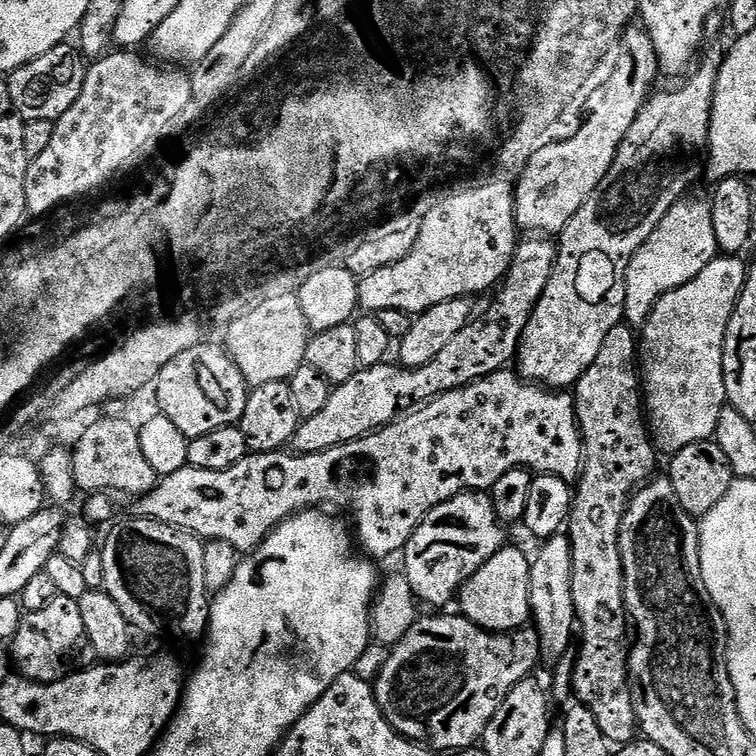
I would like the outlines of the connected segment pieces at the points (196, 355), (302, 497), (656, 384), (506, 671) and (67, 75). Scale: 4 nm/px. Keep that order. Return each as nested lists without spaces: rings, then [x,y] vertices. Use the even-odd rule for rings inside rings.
[[[201,342],[183,350],[162,369],[154,383],[159,411],[174,422],[189,440],[227,424],[239,425],[250,386],[228,355],[227,347]]]
[[[505,370],[490,374],[481,380],[475,380],[474,383],[462,386],[458,390],[450,390],[446,394],[436,396],[428,401],[427,404],[420,405],[419,408],[409,412],[408,415],[400,417],[400,419],[386,425],[384,428],[379,428],[376,432],[371,432],[368,436],[358,438],[354,442],[346,442],[342,446],[334,446],[330,450],[322,450],[318,454],[301,456],[288,450],[254,452],[244,456],[242,462],[234,462],[234,466],[230,466],[230,470],[198,470],[190,467],[175,470],[174,474],[159,477],[154,490],[150,490],[144,496],[139,497],[135,504],[137,510],[140,511],[137,513],[141,517],[157,520],[175,528],[181,528],[183,532],[190,532],[193,536],[199,536],[205,542],[209,540],[230,542],[230,546],[234,546],[234,550],[241,554],[247,554],[255,550],[283,520],[288,520],[296,515],[297,512],[316,510],[323,506],[328,510],[339,510],[341,513],[349,512],[352,515],[353,521],[351,520],[351,523],[354,525],[354,536],[358,541],[359,547],[361,544],[365,548],[363,551],[369,557],[377,558],[376,556],[392,556],[395,552],[396,555],[403,553],[405,546],[408,545],[410,538],[414,534],[414,530],[426,518],[426,514],[430,514],[430,510],[434,510],[442,502],[454,498],[459,492],[490,490],[494,486],[494,482],[498,482],[498,478],[502,478],[502,474],[506,474],[506,470],[527,468],[533,474],[557,476],[569,482],[576,482],[579,481],[580,469],[583,467],[584,443],[580,437],[580,423],[576,421],[576,401],[573,393],[568,390],[553,390],[543,387],[533,381],[525,380],[519,371]]]
[[[736,254],[717,255],[716,259],[712,261],[712,266],[702,274],[698,274],[698,278],[694,278],[690,282],[686,282],[686,286],[662,296],[654,306],[650,318],[642,326],[642,339],[638,344],[638,368],[642,373],[642,403],[646,409],[646,419],[652,443],[655,444],[657,453],[664,454],[664,452],[668,452],[667,454],[675,454],[678,450],[686,450],[686,446],[690,446],[694,442],[702,442],[715,437],[718,414],[722,414],[728,399],[726,382],[724,381],[724,339],[726,338],[726,330],[730,326],[730,318],[734,314],[736,303],[746,286],[746,278],[748,277],[749,265],[747,263],[743,264],[740,259],[741,257]]]
[[[462,614],[421,615],[398,643],[391,645],[388,657],[374,679],[376,701],[390,726],[399,736],[431,748],[433,753],[460,752],[481,743],[490,718],[502,706],[506,694],[518,682],[529,679],[540,664],[540,647],[535,631],[525,626],[514,632],[485,632]]]
[[[65,42],[54,46],[46,54],[34,58],[30,63],[17,68],[15,72],[7,77],[8,93],[12,99],[12,106],[21,120],[56,120],[78,98],[82,90],[84,73],[86,71],[86,60],[79,47]]]

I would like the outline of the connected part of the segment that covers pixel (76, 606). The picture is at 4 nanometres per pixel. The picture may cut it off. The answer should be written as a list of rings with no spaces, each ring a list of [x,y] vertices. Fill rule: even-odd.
[[[56,596],[50,606],[21,615],[20,628],[10,642],[12,656],[16,659],[15,671],[23,679],[37,684],[53,684],[73,671],[72,663],[79,658],[80,651],[85,651],[87,638],[86,626],[82,626],[80,602],[74,598]]]

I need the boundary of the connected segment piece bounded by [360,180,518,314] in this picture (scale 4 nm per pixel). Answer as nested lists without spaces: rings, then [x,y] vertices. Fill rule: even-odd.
[[[488,180],[477,186],[469,186],[465,192],[454,194],[452,198],[437,199],[437,204],[433,203],[427,211],[423,213],[424,221],[422,230],[418,234],[418,242],[414,242],[414,248],[402,262],[394,262],[394,266],[386,266],[382,270],[374,270],[374,274],[363,277],[360,280],[360,308],[368,314],[379,314],[382,310],[402,310],[419,314],[430,310],[430,306],[438,306],[438,302],[450,302],[451,300],[462,300],[475,297],[475,292],[484,292],[487,288],[495,289],[508,274],[508,267],[512,264],[512,256],[516,253],[518,243],[518,229],[516,226],[516,193],[513,185],[497,183]]]

